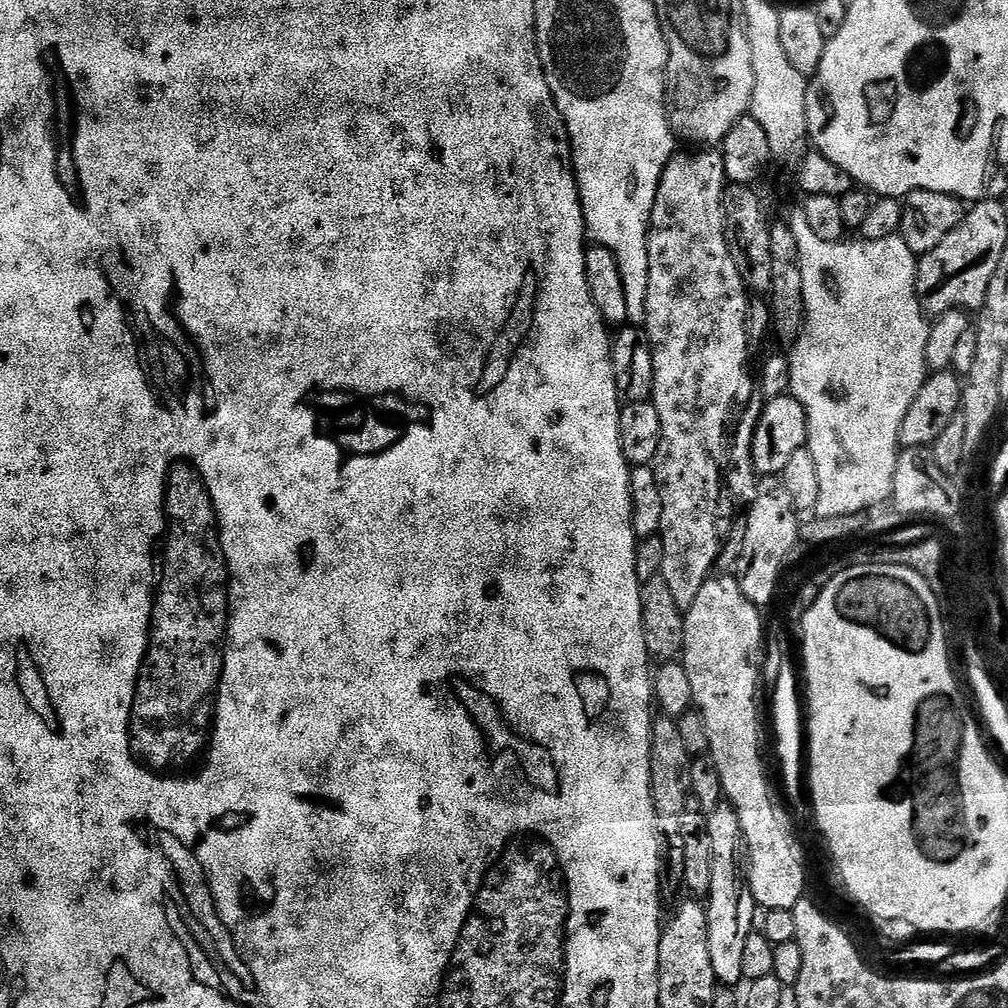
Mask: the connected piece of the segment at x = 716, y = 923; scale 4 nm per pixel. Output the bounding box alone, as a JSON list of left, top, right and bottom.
[706,806,758,986]

